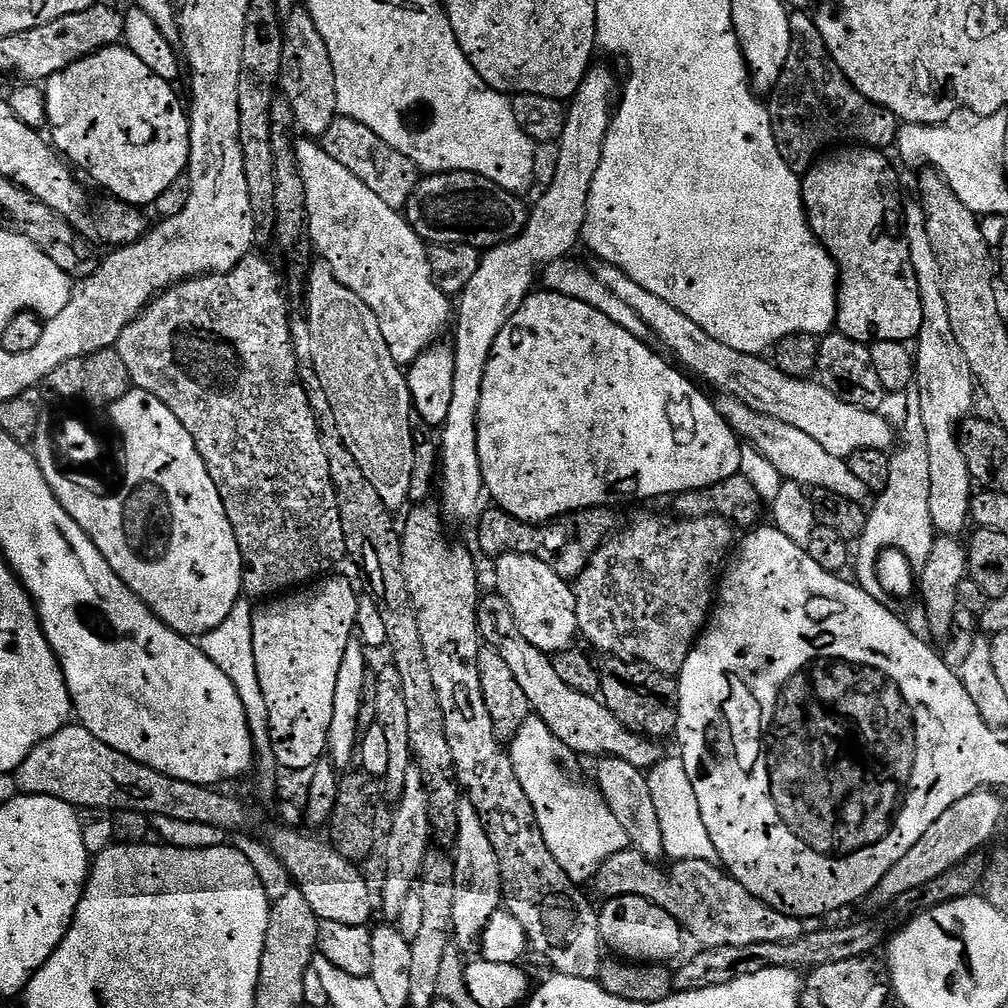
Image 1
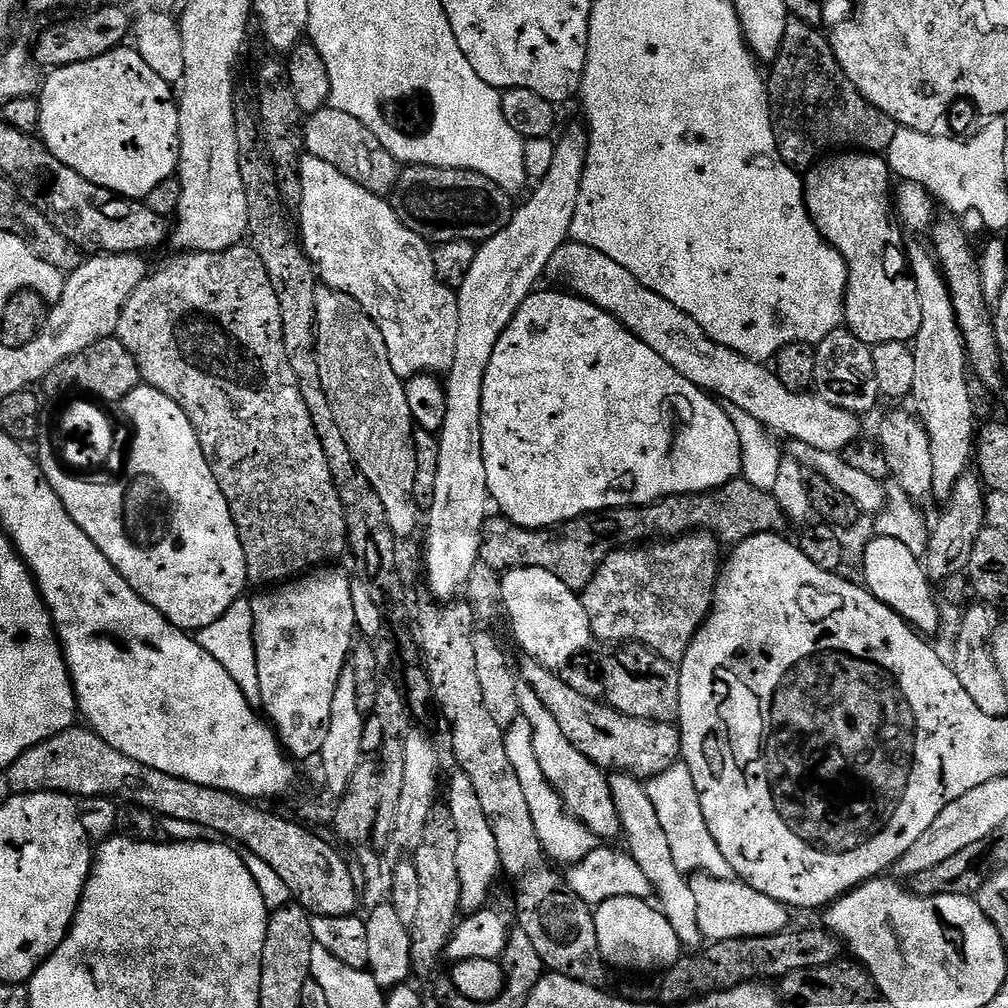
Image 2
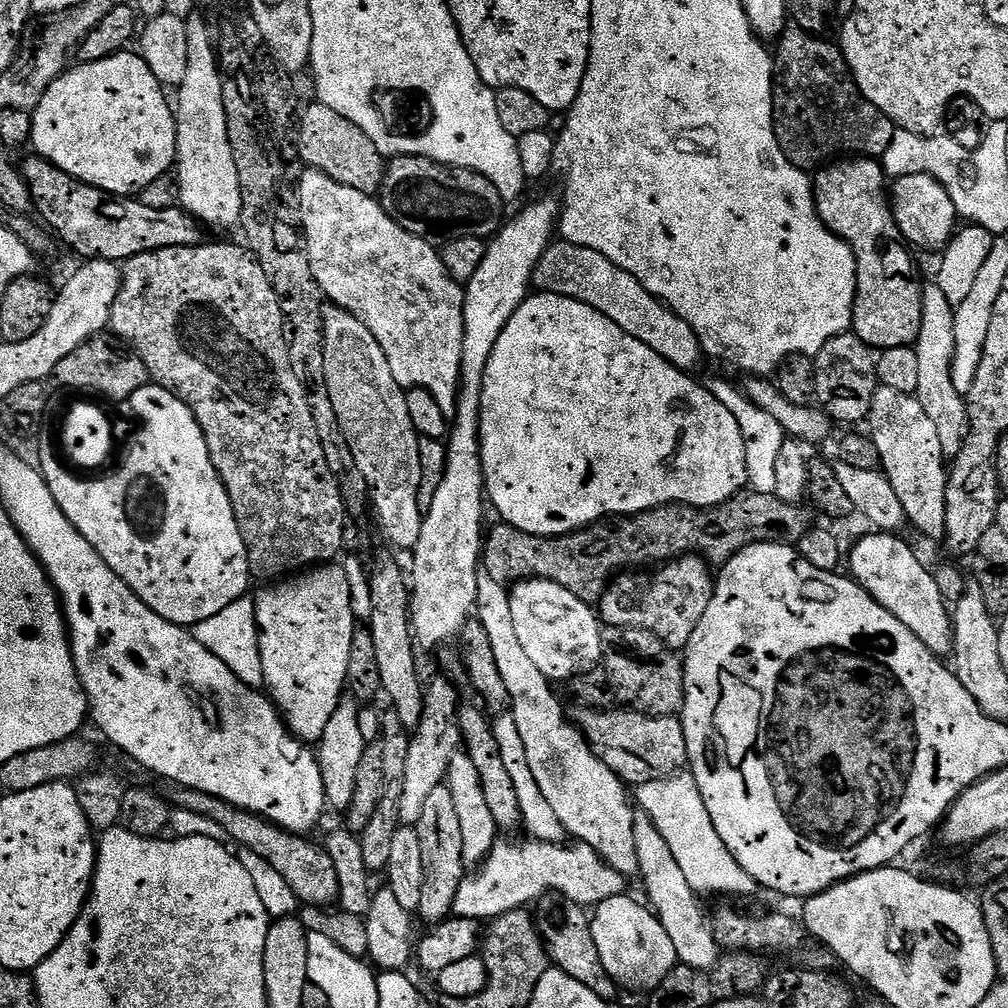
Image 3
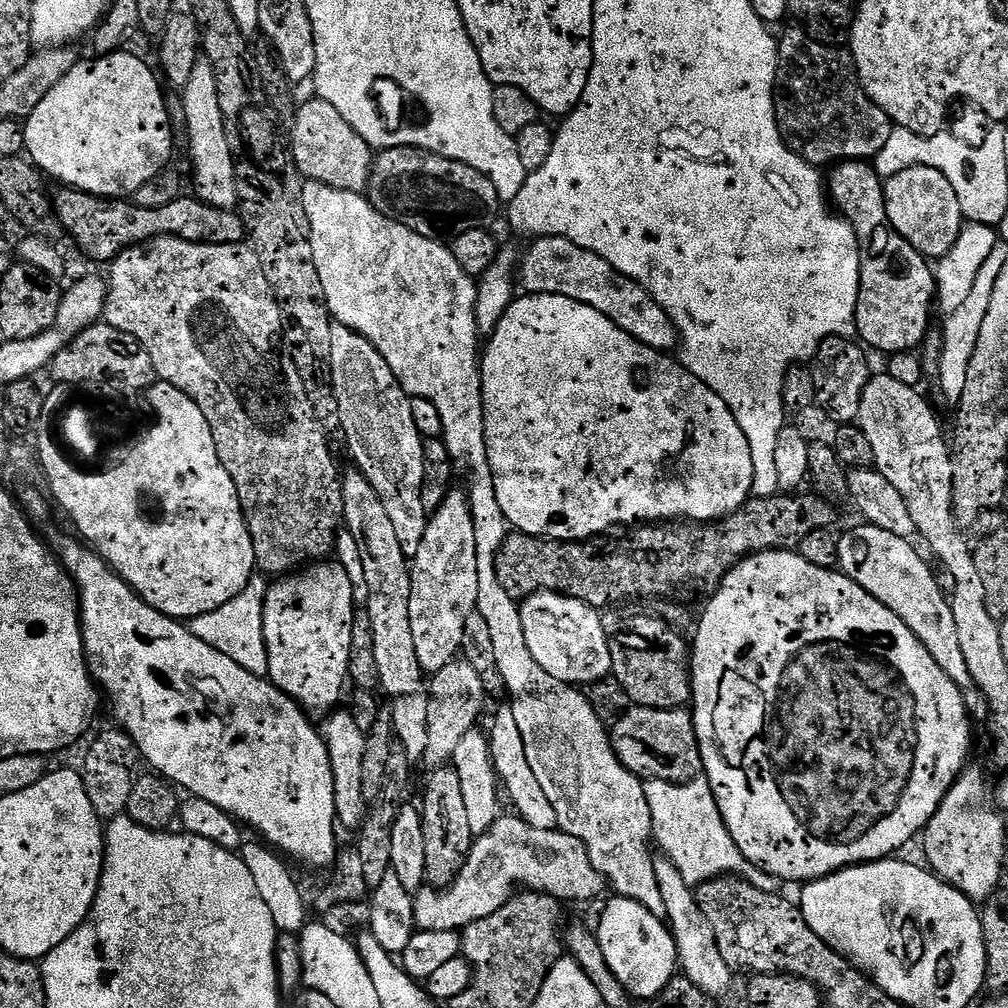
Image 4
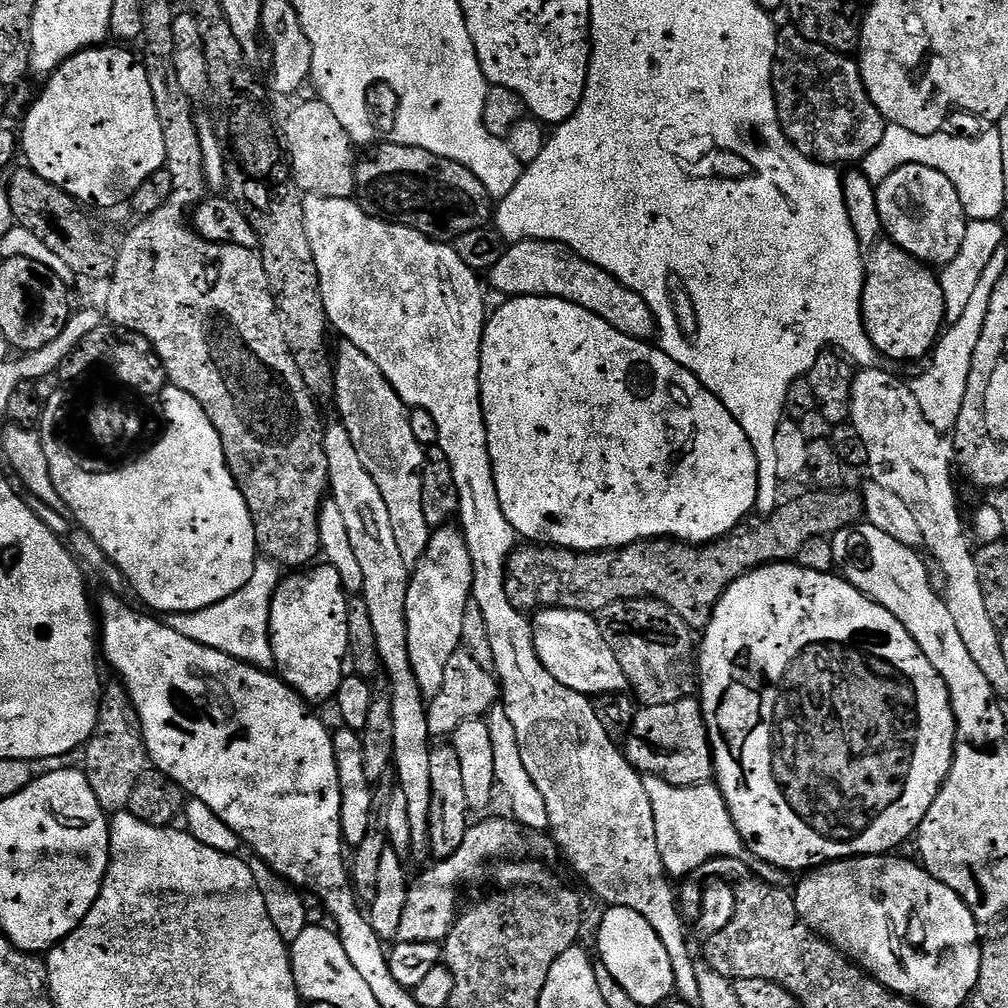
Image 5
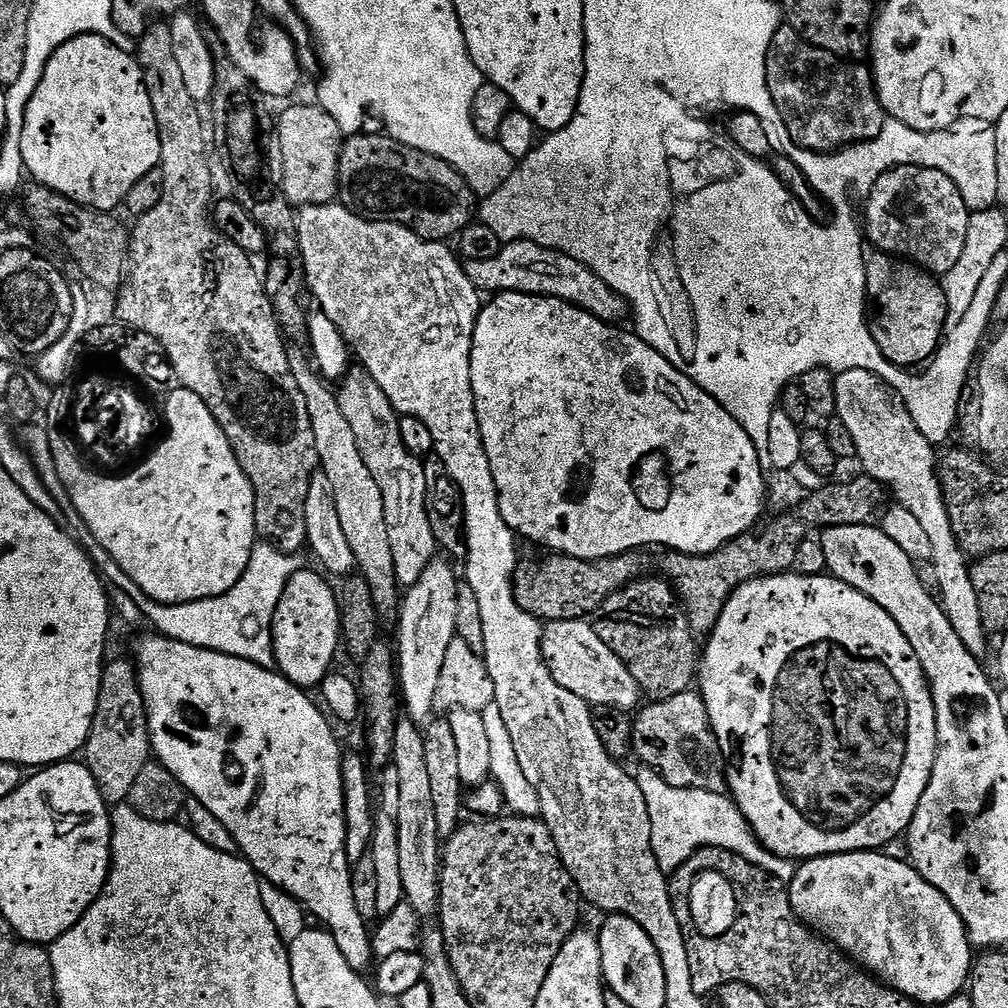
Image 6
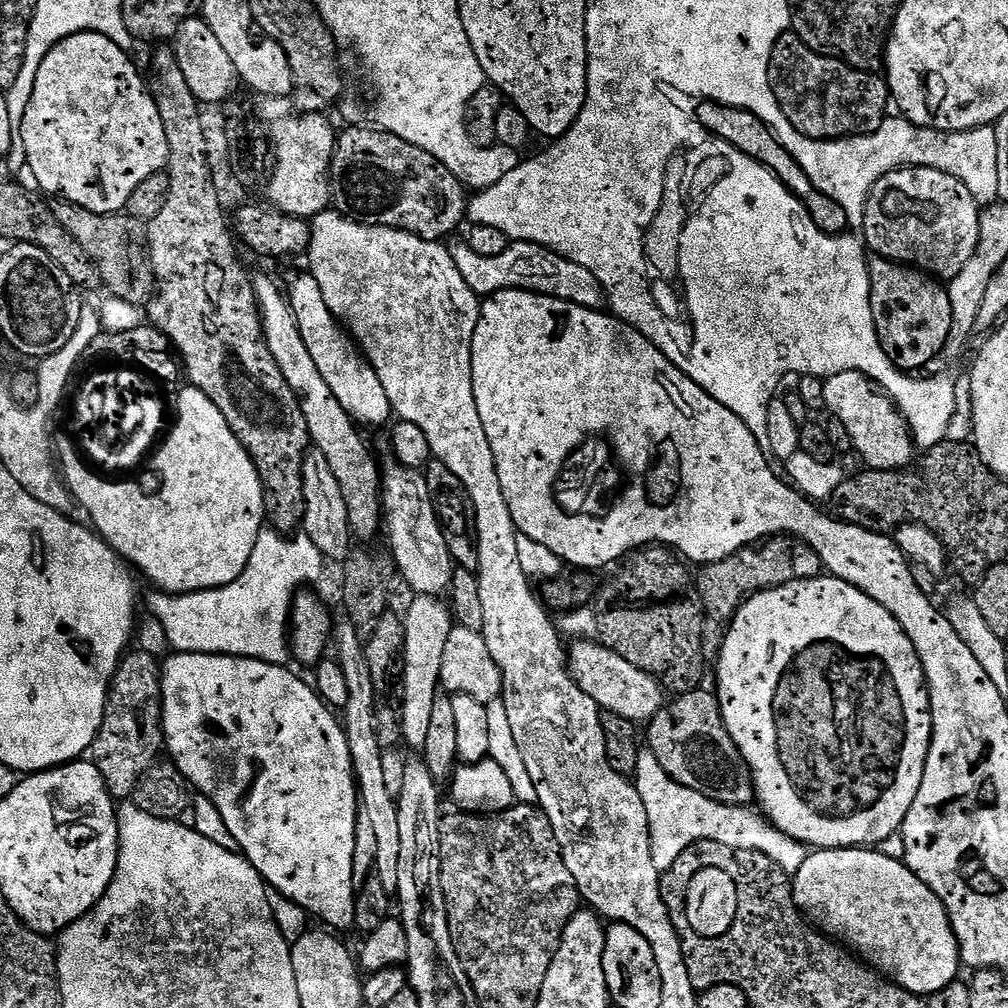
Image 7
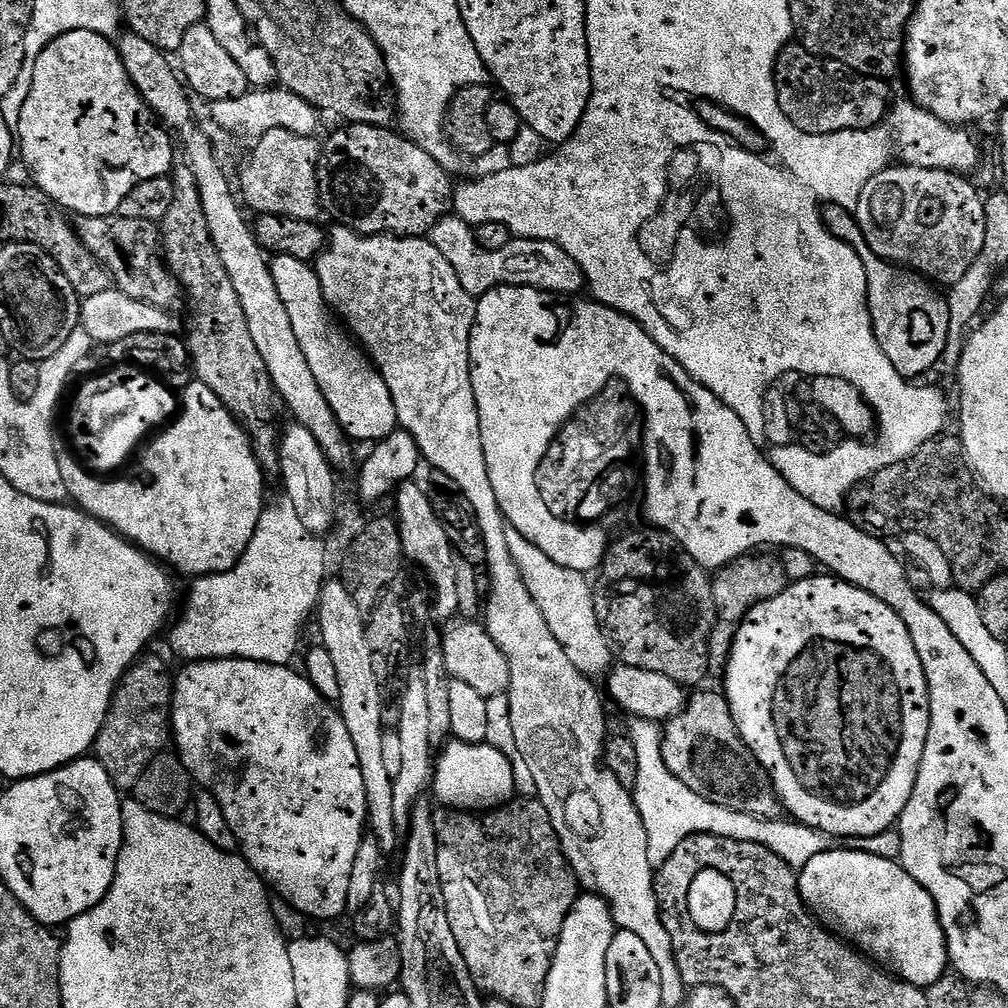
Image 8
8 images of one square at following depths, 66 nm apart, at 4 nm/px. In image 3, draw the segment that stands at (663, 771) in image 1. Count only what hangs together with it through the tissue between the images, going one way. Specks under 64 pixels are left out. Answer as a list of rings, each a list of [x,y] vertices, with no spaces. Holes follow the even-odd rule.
[[[691,774],[667,776],[664,780],[639,785],[635,789],[634,800],[639,809],[652,819],[654,826],[658,826],[658,834],[666,838],[682,874],[686,874],[686,882],[690,882],[697,894],[725,892],[728,896],[761,895],[760,884],[754,882],[742,866],[738,866],[734,854],[726,850],[726,842],[718,838],[710,810],[706,810],[706,802],[702,802],[702,794]]]

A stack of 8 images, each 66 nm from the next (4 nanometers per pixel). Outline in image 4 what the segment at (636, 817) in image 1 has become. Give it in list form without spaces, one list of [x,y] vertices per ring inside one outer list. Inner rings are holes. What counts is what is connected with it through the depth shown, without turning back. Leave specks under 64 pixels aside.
[[[660,858],[653,863],[654,874],[658,880],[658,890],[662,892],[663,919],[668,925],[676,943],[676,959],[683,975],[698,986],[708,996],[719,998],[732,988],[734,969],[722,958],[718,950],[718,942],[714,934],[715,923],[700,908],[700,901],[696,899],[693,885],[682,878],[682,874],[666,858]]]

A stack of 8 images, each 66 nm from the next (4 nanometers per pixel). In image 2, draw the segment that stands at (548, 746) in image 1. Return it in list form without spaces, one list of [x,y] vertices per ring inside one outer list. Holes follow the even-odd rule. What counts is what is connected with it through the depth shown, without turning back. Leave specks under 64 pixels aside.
[[[517,716],[516,721],[506,729],[504,741],[510,766],[514,766],[518,782],[522,782],[522,791],[525,792],[526,802],[530,805],[530,818],[534,818],[534,830],[538,830],[538,838],[545,853],[557,865],[571,866],[579,863],[598,847],[598,837],[564,807],[563,798],[553,790],[550,782],[542,774],[542,766],[538,766],[538,758],[534,754],[530,722],[526,722],[524,716]]]

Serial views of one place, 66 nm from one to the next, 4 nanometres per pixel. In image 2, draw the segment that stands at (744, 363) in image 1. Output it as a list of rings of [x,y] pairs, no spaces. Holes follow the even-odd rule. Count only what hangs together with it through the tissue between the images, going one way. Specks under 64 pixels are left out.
[[[575,242],[558,246],[558,250],[554,250],[554,258],[550,258],[546,276],[556,283],[553,285],[564,290],[571,289],[575,295],[608,312],[642,342],[646,342],[658,358],[666,358],[666,362],[670,362],[670,366],[674,366],[686,382],[694,382],[694,386],[731,407],[746,410],[750,418],[758,418],[758,422],[762,422],[762,426],[777,437],[785,436],[788,442],[806,442],[806,446],[814,446],[814,450],[839,453],[861,439],[862,420],[859,415],[832,406],[811,391],[786,390],[767,363],[747,360],[711,340],[702,326],[690,318],[690,314],[678,310],[674,302],[666,302],[662,294],[654,294],[654,290],[642,286],[642,282],[638,282],[626,266],[618,266],[618,262],[606,258],[602,250]]]

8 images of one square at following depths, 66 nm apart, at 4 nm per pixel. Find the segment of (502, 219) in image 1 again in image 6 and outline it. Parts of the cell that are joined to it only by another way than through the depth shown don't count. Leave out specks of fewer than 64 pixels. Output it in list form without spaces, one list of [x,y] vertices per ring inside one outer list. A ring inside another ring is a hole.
[[[386,134],[349,136],[340,152],[340,175],[352,187],[355,207],[369,220],[390,220],[406,226],[423,240],[448,242],[478,216],[476,191],[450,162],[406,146]]]

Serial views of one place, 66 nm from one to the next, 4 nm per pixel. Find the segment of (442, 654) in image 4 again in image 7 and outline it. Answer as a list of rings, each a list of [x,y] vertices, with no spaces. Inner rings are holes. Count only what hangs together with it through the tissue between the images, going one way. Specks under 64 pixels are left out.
[[[416,596],[413,604],[409,606],[408,613],[403,613],[404,622],[404,655],[402,669],[404,668],[404,712],[399,717],[400,730],[403,743],[409,744],[416,750],[426,746],[429,734],[430,714],[434,711],[434,702],[440,688],[440,675],[442,674],[442,653],[446,650],[446,638],[450,638],[450,630],[454,626],[454,617],[449,605],[439,596]]]

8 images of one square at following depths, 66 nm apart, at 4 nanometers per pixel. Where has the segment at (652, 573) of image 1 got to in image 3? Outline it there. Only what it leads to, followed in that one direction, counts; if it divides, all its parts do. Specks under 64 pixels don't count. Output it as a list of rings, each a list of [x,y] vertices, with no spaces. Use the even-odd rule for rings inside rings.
[[[681,556],[675,562],[669,562],[653,576],[644,574],[620,574],[609,583],[598,601],[598,616],[609,628],[637,628],[654,634],[673,650],[687,649],[690,638],[694,638],[694,630],[698,630],[698,622],[702,622],[702,614],[706,614],[706,606],[710,606],[710,598],[714,587],[714,572],[703,556]]]

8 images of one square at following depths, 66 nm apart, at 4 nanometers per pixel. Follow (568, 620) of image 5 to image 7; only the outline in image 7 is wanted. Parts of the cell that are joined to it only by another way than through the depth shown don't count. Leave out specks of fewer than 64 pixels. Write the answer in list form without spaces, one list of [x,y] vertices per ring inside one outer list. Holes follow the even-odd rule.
[[[580,638],[575,641],[573,648],[566,652],[568,671],[574,682],[590,698],[594,698],[596,705],[605,712],[622,714],[622,718],[647,722],[658,714],[658,710],[666,703],[666,689],[659,680],[650,674],[638,670],[638,666],[630,666],[626,658],[605,648],[603,644],[592,638]]]

